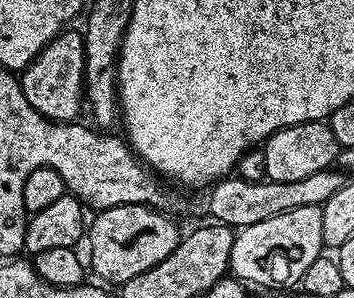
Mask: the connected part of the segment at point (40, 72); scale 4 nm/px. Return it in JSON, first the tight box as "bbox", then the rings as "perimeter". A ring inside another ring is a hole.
{"bbox":[20,29,85,123],"perimeter":[[[66,29],[56,35],[20,72],[23,97],[52,123],[72,123],[83,111],[85,99],[85,41],[80,30]]]}

